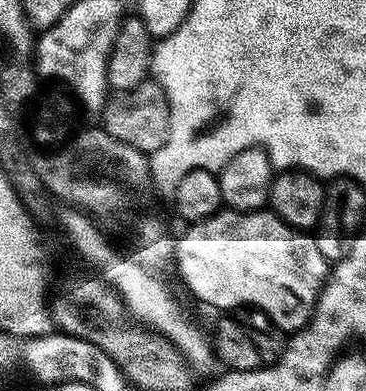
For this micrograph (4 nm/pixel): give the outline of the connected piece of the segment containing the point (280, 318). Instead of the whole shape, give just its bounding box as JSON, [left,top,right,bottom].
[172,208,330,332]

